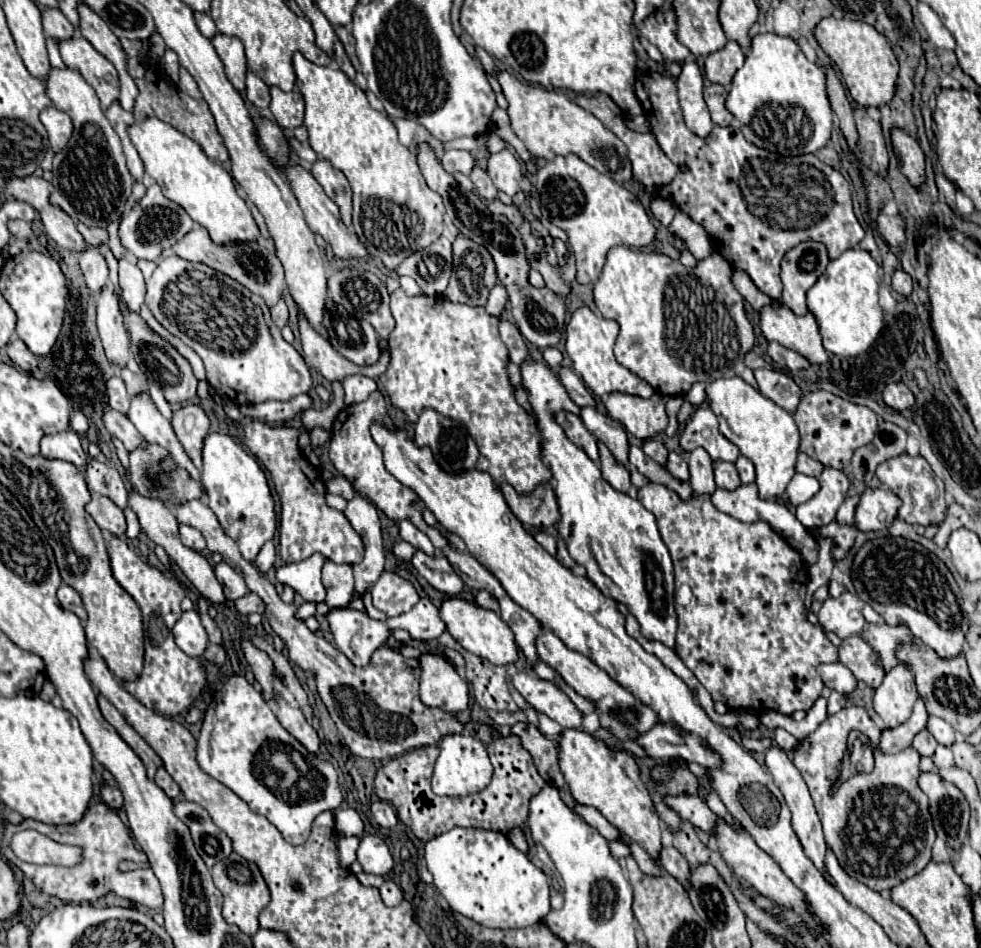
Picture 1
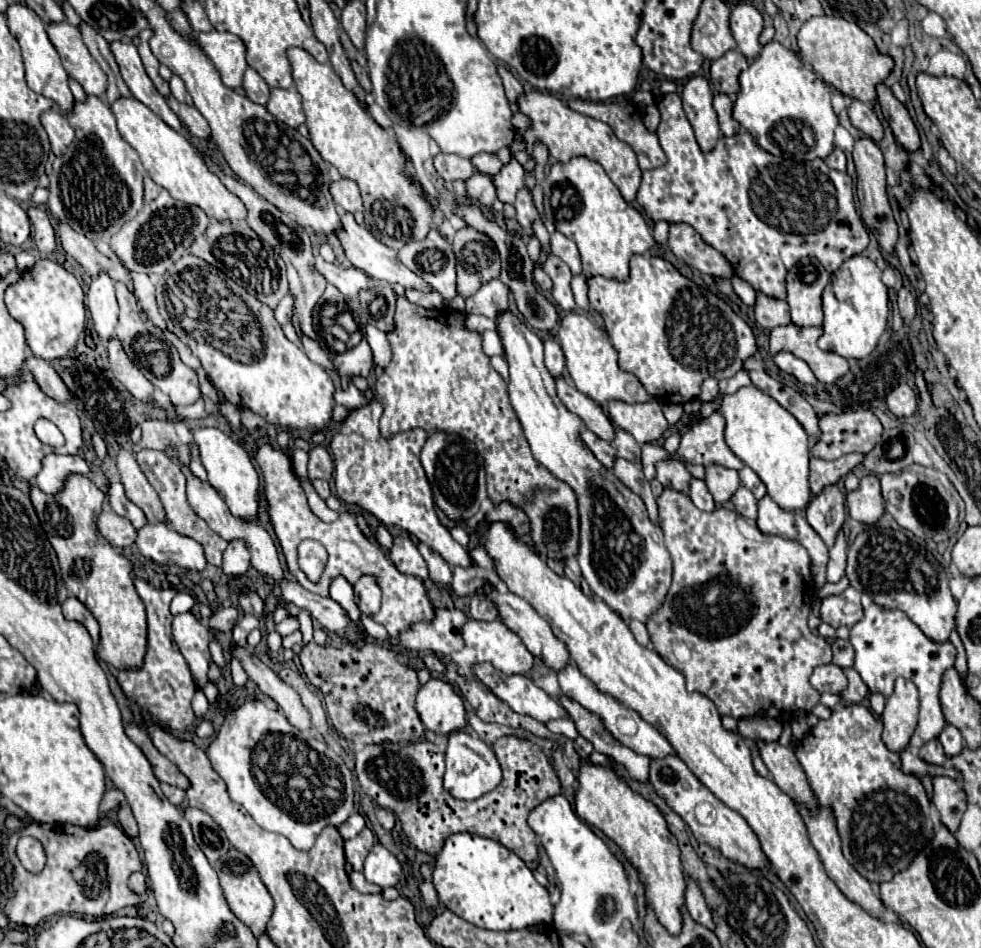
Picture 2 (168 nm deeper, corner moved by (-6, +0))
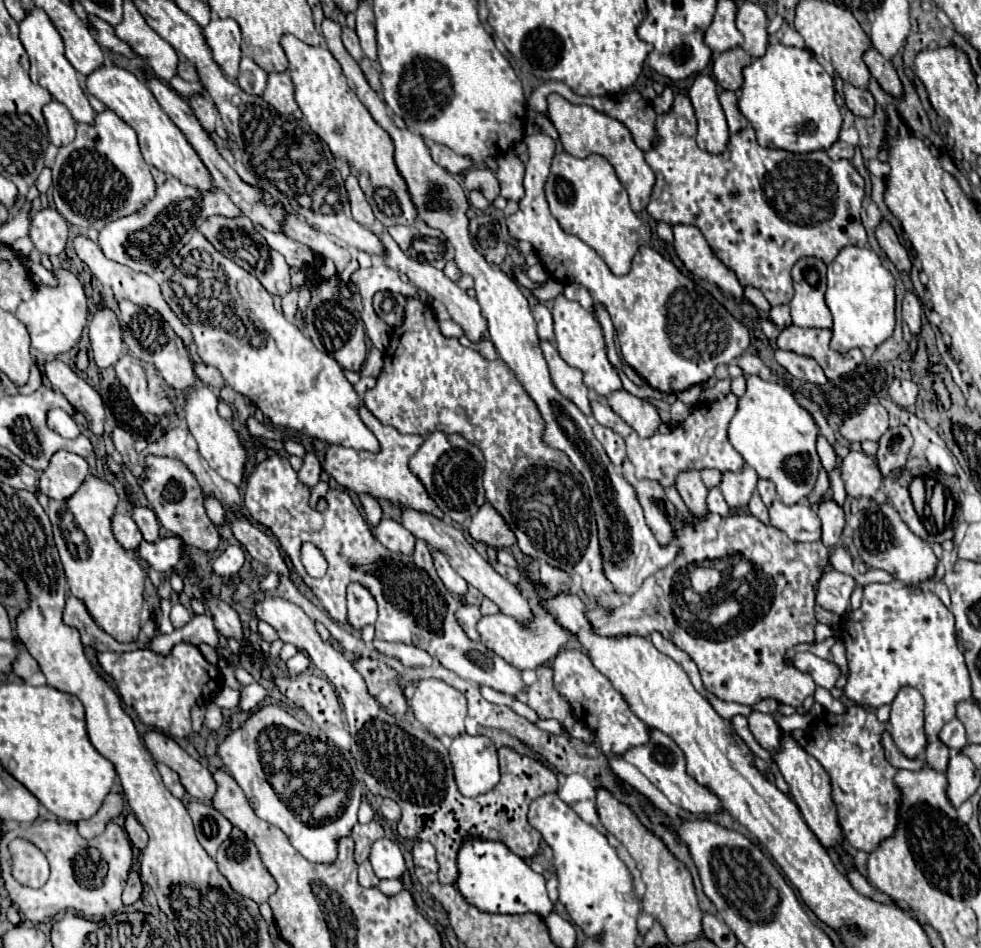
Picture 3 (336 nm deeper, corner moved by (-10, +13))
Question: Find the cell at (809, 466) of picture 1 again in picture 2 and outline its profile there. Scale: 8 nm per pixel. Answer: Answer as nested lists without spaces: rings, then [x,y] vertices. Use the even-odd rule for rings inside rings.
[[[850,453],[836,461],[824,461],[818,457],[810,459],[810,489],[814,495],[822,493],[824,487],[838,483],[848,471],[864,461],[862,453]]]

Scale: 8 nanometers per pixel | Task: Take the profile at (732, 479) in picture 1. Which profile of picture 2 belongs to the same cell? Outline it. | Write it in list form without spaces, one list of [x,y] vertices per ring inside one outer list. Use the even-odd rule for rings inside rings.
[[[740,487],[740,491],[732,497],[732,503],[742,517],[748,517],[748,519],[758,517],[758,505],[756,505],[758,501],[754,499],[754,495],[746,487]]]

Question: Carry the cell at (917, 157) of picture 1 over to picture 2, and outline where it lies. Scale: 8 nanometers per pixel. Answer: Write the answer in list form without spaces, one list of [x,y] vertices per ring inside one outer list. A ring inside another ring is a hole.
[[[878,83],[876,93],[878,93],[878,103],[882,107],[882,115],[890,123],[896,141],[904,149],[916,151],[920,147],[920,137],[908,109],[894,97],[894,93],[884,83]]]

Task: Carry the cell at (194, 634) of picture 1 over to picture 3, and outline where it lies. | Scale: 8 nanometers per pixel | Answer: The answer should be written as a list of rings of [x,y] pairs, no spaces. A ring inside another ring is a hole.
[[[176,602],[174,606],[172,606],[172,612],[170,612],[170,620],[172,620],[172,624],[174,624],[174,628],[182,628],[188,620],[190,620],[190,610],[186,610],[180,602]]]

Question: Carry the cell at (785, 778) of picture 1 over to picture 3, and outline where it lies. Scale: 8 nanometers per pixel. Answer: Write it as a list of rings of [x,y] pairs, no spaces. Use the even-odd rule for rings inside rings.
[[[752,712],[748,716],[748,724],[750,724],[750,730],[752,730],[756,742],[764,750],[768,750],[772,754],[772,750],[776,750],[776,746],[780,746],[780,734],[784,734],[784,732],[776,724],[774,716],[762,714],[762,712]]]

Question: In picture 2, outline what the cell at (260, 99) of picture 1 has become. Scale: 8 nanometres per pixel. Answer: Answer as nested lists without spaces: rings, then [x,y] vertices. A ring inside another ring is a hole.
[[[246,69],[244,73],[244,83],[242,89],[246,93],[246,97],[258,105],[266,105],[266,101],[270,99],[270,87],[266,85],[266,81],[254,71],[254,69]]]

